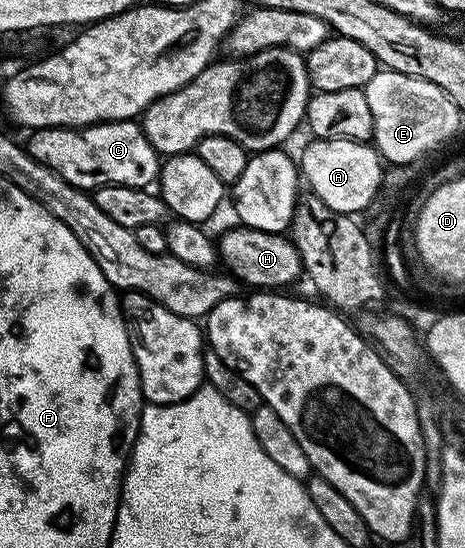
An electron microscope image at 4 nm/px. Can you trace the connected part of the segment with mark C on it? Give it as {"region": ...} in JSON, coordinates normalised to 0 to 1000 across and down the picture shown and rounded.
{"region":[[[260,217],[239,224],[198,224],[189,232],[86,232],[71,241],[60,259],[60,274],[86,301],[103,301],[138,323],[155,338],[176,343],[178,349],[200,350],[206,341],[222,341],[234,334],[265,334],[277,341],[320,343],[338,328],[344,310],[344,285],[305,241],[303,223],[284,217]]]}

